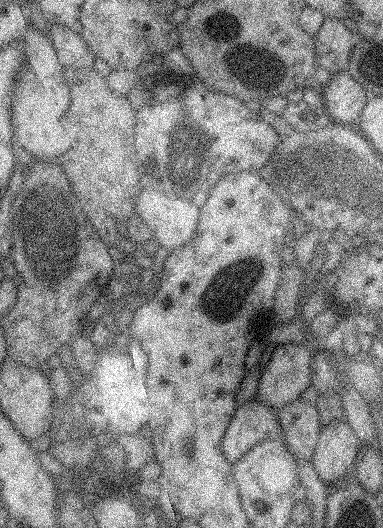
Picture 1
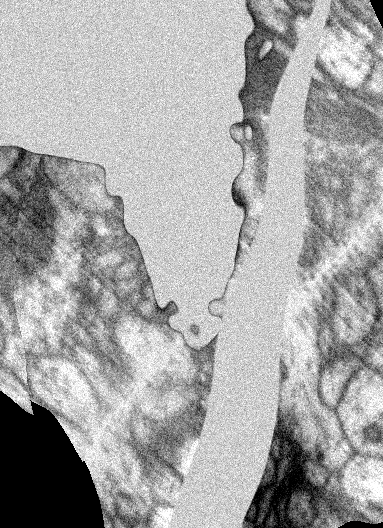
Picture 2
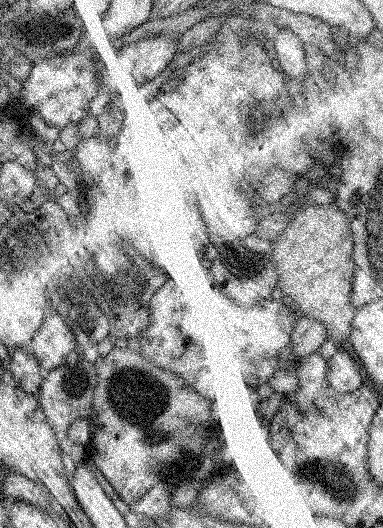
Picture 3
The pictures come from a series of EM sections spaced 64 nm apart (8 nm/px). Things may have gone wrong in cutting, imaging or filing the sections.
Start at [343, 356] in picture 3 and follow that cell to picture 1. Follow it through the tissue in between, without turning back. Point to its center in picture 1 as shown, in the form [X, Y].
[70, 48]

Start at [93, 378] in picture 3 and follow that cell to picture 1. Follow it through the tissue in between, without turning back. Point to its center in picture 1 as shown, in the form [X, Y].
[333, 45]

